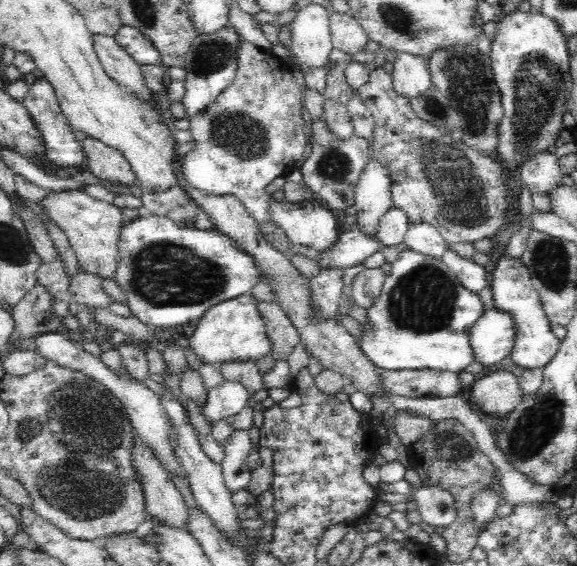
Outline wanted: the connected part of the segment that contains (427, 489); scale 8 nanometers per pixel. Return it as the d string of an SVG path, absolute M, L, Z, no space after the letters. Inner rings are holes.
M402 479L402 481L392 484L380 481L376 488L379 492L402 495L406 503L414 503L418 515L428 526L446 527L456 519L455 497L440 486L434 484L412 485Z

